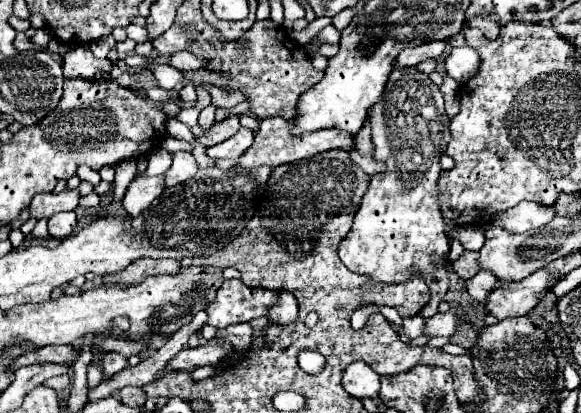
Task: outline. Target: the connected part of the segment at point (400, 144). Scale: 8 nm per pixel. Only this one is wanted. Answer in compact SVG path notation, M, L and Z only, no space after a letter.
M394 69L388 77L382 99L370 107L370 127L374 141L374 159L386 165L386 171L376 173L370 181L366 195L362 197L360 209L356 211L354 225L346 239L338 247L338 255L342 263L356 273L370 275L374 281L382 283L402 283L408 279L410 271L416 269L430 287L431 299L424 306L420 315L429 318L438 312L438 305L448 289L448 275L442 267L444 257L450 251L450 241L446 237L446 223L440 215L440 205L436 203L436 183L440 179L440 157L444 155L444 147L448 145L450 117L444 111L444 97L438 85L432 83L428 73L406 75L402 69Z

